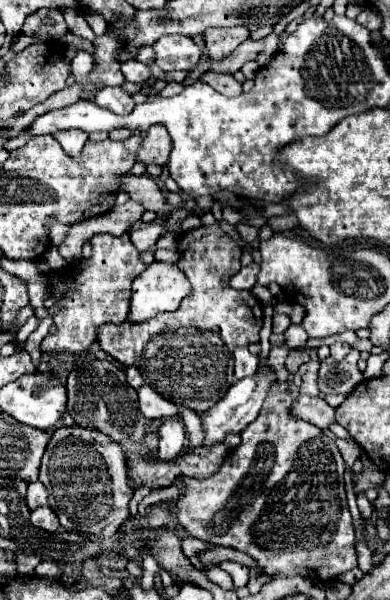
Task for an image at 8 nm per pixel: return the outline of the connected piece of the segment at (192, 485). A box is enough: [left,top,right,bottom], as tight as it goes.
[177,383,357,581]

